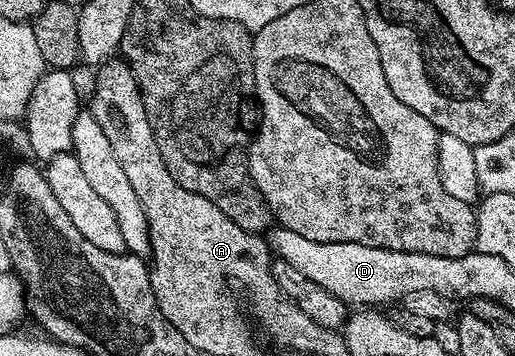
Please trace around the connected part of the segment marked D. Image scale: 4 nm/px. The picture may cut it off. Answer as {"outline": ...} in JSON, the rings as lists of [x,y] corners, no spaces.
{"outline":[[[281,226],[275,229],[268,240],[273,253],[348,306],[378,308],[380,304],[397,303],[415,291],[431,290],[444,297],[450,292],[450,258],[446,255],[388,250],[354,242],[316,242]]]}

